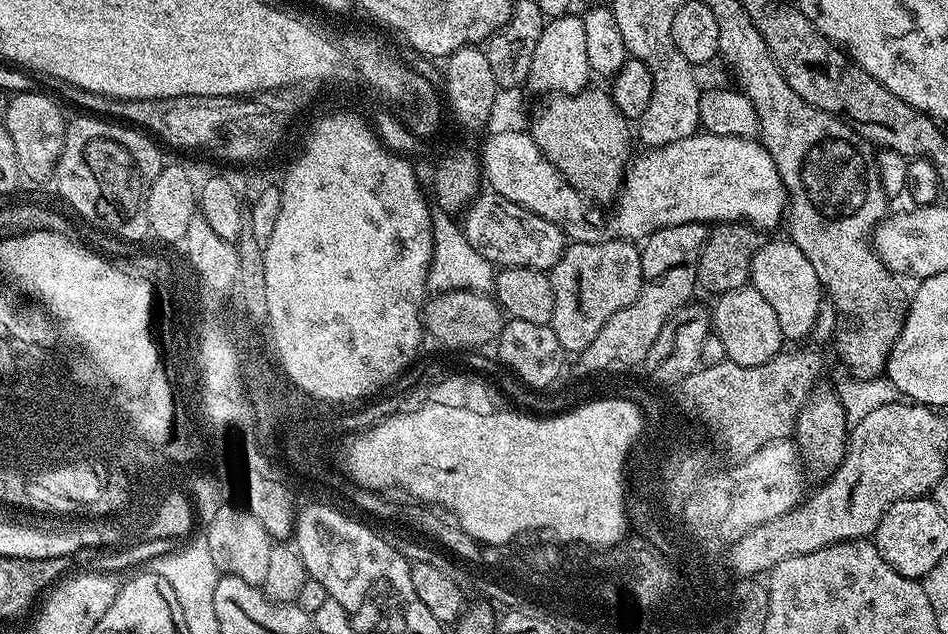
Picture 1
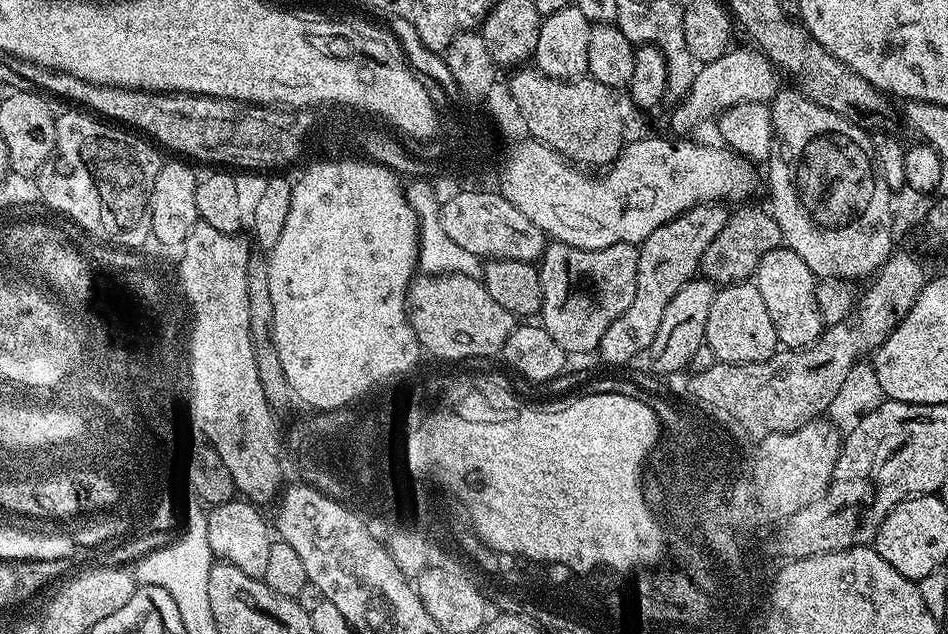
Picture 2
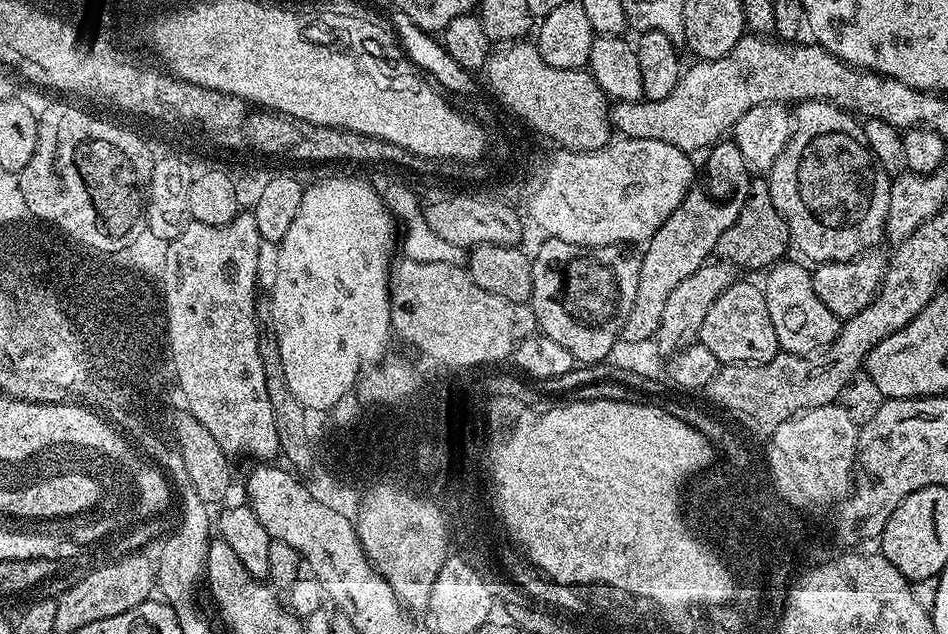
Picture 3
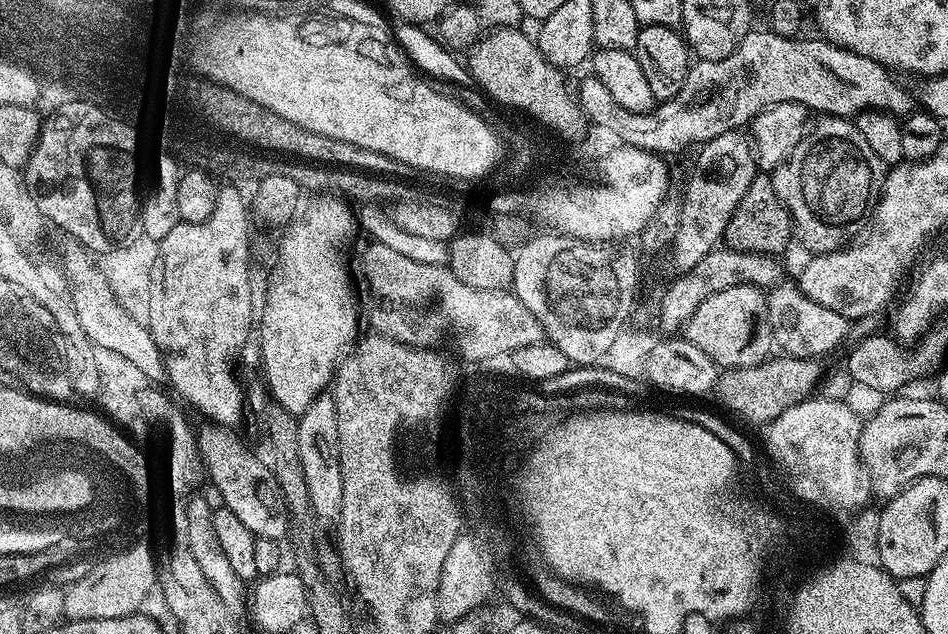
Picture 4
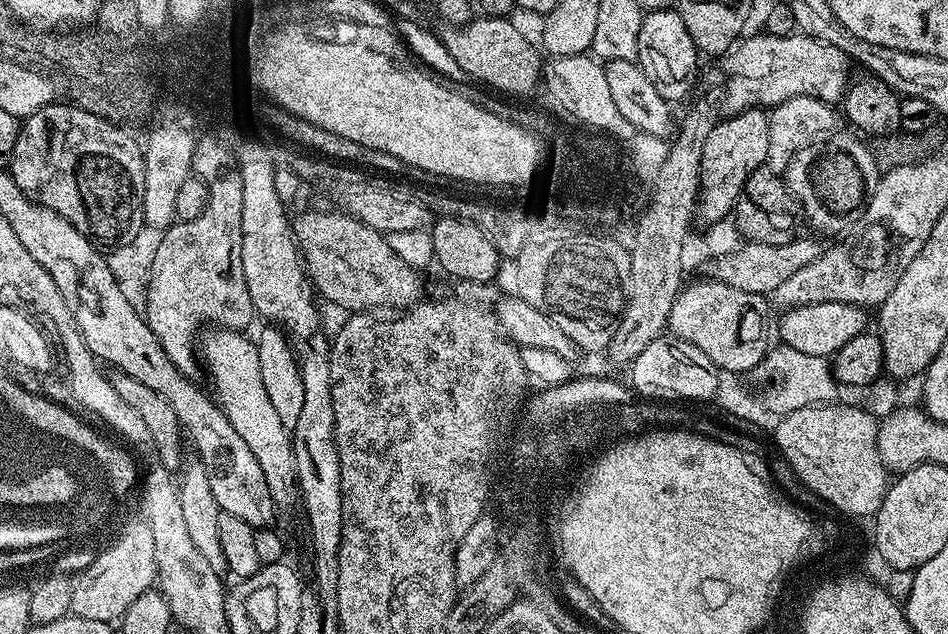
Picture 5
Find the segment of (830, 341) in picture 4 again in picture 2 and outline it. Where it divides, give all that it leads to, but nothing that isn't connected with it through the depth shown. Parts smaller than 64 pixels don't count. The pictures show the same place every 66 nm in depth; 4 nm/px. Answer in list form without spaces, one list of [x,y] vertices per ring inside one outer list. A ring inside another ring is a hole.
[[[786,246],[770,250],[762,262],[758,262],[754,277],[756,289],[766,301],[766,310],[770,314],[770,322],[774,322],[777,341],[788,350],[808,350],[824,335],[826,325],[818,306],[816,286],[818,278]]]

